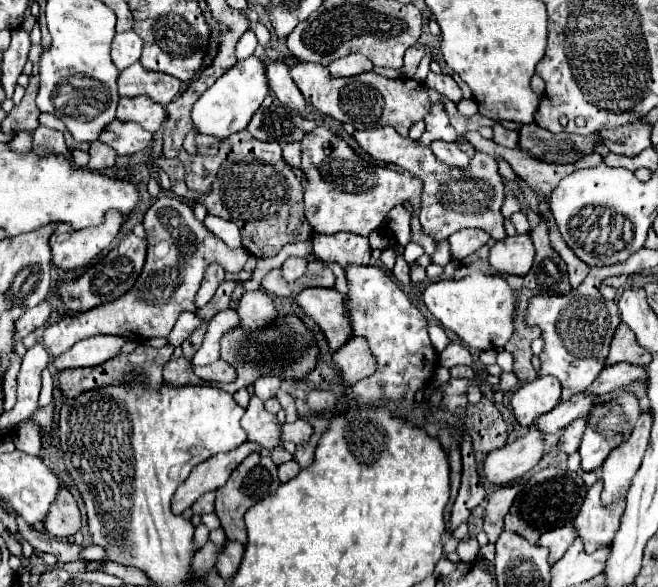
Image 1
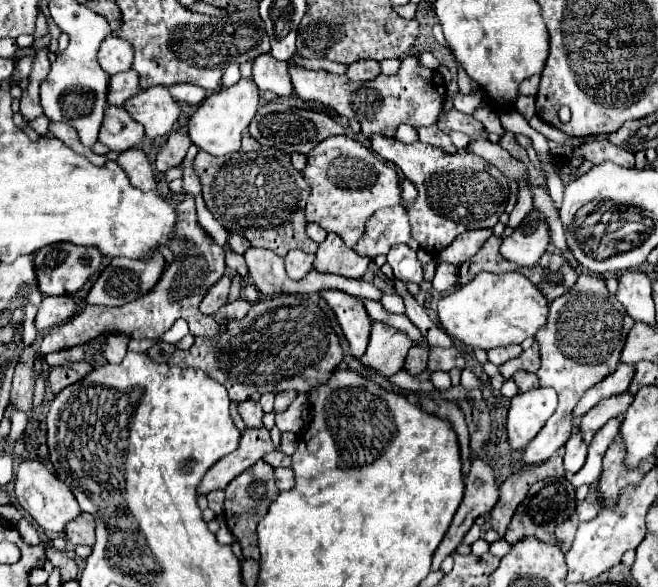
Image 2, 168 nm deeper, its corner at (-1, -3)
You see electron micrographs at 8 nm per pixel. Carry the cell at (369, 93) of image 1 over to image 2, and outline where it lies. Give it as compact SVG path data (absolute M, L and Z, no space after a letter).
M405 57L401 69L395 75L379 75L373 81L351 81L343 75L333 75L329 71L309 71L303 67L289 67L289 77L295 93L303 101L317 101L331 107L337 115L345 119L357 119L361 123L361 133L381 133L393 137L401 123L413 127L429 127L439 121L441 103L445 99L445 85L437 71L425 69L415 57Z

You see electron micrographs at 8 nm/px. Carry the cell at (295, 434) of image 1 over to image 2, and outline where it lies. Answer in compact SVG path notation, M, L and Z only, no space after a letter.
M245 429L241 435L239 447L221 457L201 479L197 485L197 495L209 495L215 489L225 489L239 473L249 469L255 461L259 461L265 453L273 451L273 443L269 437L269 429Z

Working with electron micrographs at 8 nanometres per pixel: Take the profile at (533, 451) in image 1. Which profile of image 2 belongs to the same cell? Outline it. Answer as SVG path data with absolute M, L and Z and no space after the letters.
M581 273L575 287L551 303L547 323L535 335L541 349L541 369L537 371L537 377L541 387L553 387L557 391L559 407L537 437L523 449L523 465L541 465L569 439L573 407L587 389L617 369L625 337L633 323L635 321L627 317L625 309L621 309L621 303L607 293L605 279L589 273Z

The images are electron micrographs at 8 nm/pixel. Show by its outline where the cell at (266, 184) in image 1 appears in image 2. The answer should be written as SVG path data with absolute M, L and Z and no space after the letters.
M245 133L239 151L225 157L199 151L193 159L193 169L201 179L203 199L213 217L231 233L249 239L251 247L263 247L285 257L291 249L315 253L317 243L305 233L305 201L309 185L303 175L291 165L287 153L261 145L255 137Z

